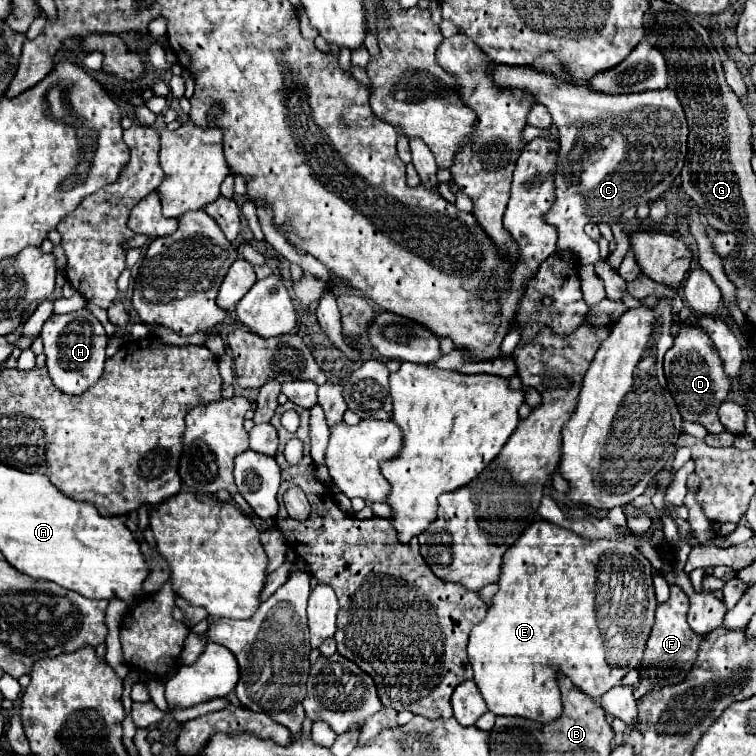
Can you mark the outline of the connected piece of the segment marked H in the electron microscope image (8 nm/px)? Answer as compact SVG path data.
M80 309L66 315L52 315L46 321L40 339L44 341L48 375L60 391L68 395L82 395L102 377L106 361L104 349L108 343L108 335L102 323L88 309Z

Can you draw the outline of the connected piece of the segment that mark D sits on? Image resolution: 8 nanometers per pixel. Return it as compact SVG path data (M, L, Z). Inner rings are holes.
M678 319L678 335L674 337L674 345L666 351L664 373L682 419L696 421L704 425L710 433L722 433L724 427L720 427L716 411L730 391L730 379L724 373L722 361L712 345L712 339L704 329L686 325Z

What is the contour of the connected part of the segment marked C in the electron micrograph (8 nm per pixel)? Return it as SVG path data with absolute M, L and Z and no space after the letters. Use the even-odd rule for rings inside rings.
M488 63L488 73L496 83L500 83L500 87L520 87L520 91L528 91L528 95L548 107L560 133L560 155L556 167L556 201L544 219L558 229L558 249L570 249L580 265L596 265L596 273L606 285L606 297L620 301L626 295L626 281L610 269L608 263L600 263L599 245L586 236L584 225L592 219L618 219L622 211L648 203L674 185L688 151L688 121L676 91L660 89L632 95L604 95L590 91L586 85L564 83L560 79L552 79L552 75L544 75L544 71L532 71L530 65ZM634 111L640 111L640 123L630 123L630 129L618 123L608 123L610 117L628 119Z

